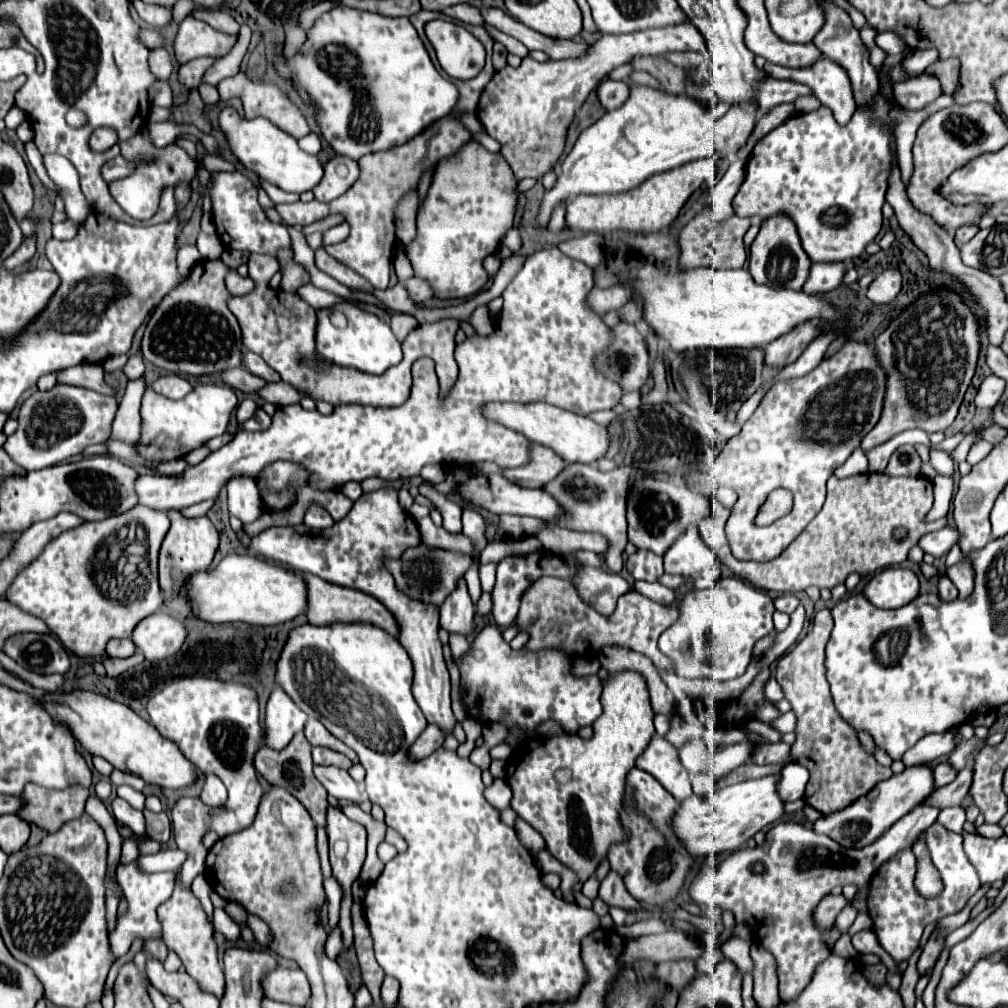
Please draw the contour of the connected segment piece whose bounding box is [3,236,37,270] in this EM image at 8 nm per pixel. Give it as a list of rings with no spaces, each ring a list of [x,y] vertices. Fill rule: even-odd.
[[[25,236],[23,238],[23,244],[17,248],[17,252],[13,256],[9,256],[4,263],[8,270],[13,270],[16,267],[29,262],[35,254],[35,238],[37,236]]]

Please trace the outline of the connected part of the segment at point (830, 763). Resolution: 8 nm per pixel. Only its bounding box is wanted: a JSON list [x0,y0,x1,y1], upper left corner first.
[777,608,893,814]

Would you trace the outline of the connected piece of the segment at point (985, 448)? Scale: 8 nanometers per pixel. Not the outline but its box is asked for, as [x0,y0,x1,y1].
[967,442,993,464]

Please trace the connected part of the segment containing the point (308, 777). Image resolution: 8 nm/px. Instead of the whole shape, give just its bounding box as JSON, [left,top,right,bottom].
[255,732,327,826]

